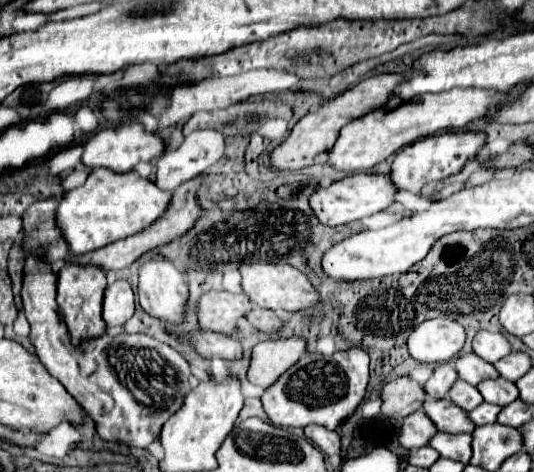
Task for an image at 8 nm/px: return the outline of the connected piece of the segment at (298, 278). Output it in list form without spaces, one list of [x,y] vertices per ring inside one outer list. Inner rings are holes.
[[[258,263],[258,265],[242,265],[242,287],[244,293],[250,297],[250,301],[262,309],[272,309],[272,311],[304,311],[304,309],[314,309],[316,305],[322,303],[322,297],[318,289],[308,281],[308,277],[290,267],[290,265],[274,265],[274,263]]]

